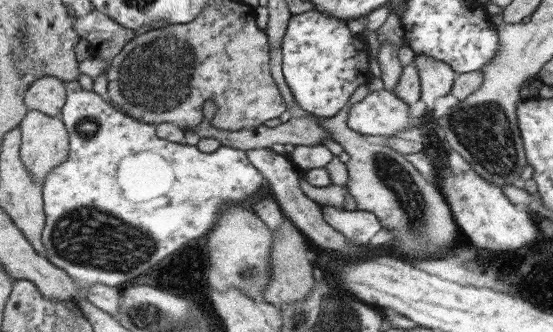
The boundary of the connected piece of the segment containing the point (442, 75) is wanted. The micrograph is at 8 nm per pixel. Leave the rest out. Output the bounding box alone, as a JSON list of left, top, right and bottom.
[412,55,456,110]

